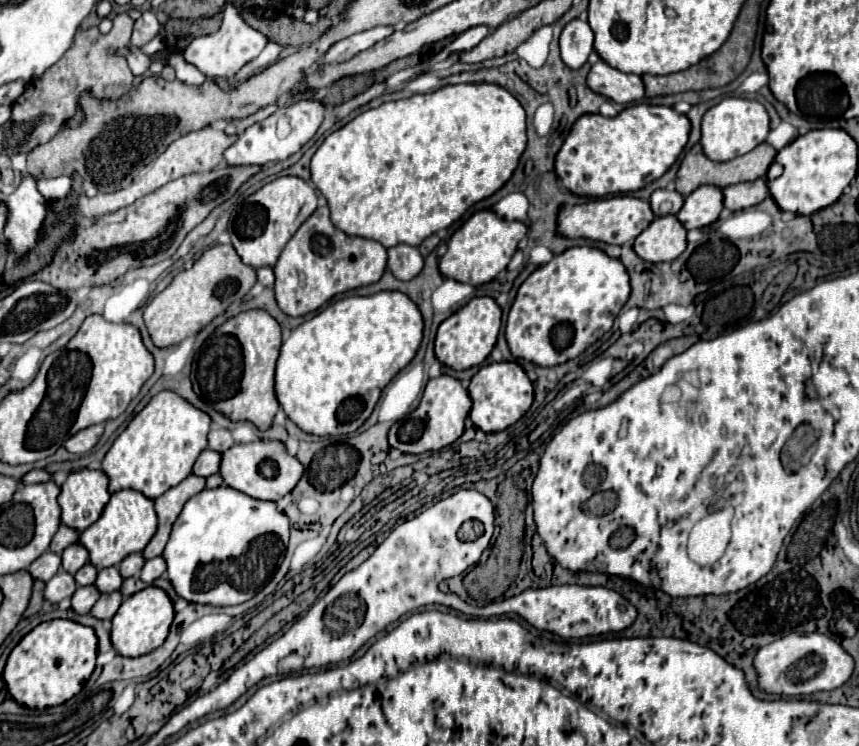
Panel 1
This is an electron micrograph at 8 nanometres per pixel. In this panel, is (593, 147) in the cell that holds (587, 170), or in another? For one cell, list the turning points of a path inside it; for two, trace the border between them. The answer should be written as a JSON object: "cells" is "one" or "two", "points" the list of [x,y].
{"cells":"one","points":[[585,164],[583,149]]}

